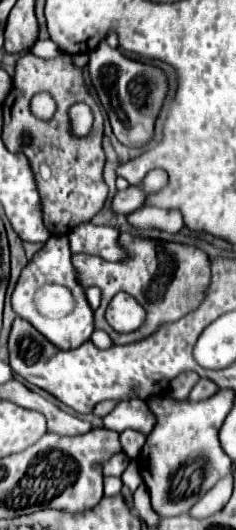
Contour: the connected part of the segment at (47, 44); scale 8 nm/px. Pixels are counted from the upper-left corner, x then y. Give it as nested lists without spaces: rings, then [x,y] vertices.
[[[51,39],[47,40],[38,40],[35,43],[35,46],[31,48],[31,52],[41,58],[44,59],[52,59],[61,54],[58,46]]]

